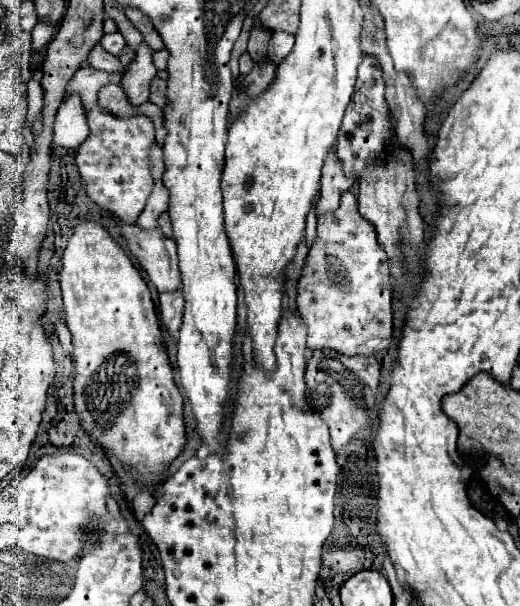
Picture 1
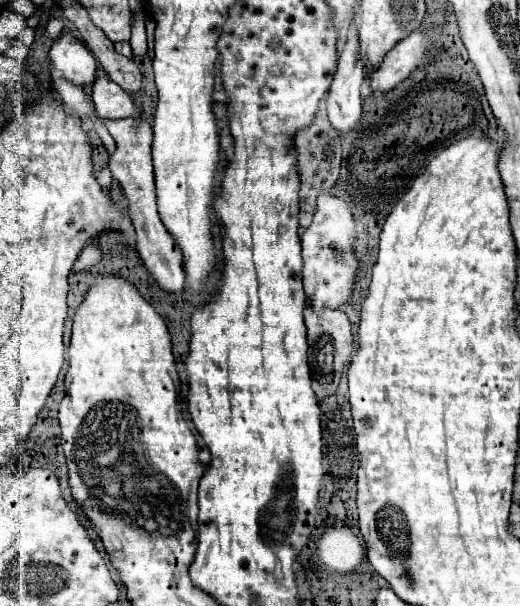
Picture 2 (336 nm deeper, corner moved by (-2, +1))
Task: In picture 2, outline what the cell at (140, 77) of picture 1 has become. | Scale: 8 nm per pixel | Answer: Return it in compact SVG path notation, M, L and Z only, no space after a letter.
M108 76L96 78L92 92L94 92L92 100L94 100L94 106L96 106L96 114L100 118L118 120L118 118L128 118L128 116L142 114L142 108L136 102L136 98L126 94Z

